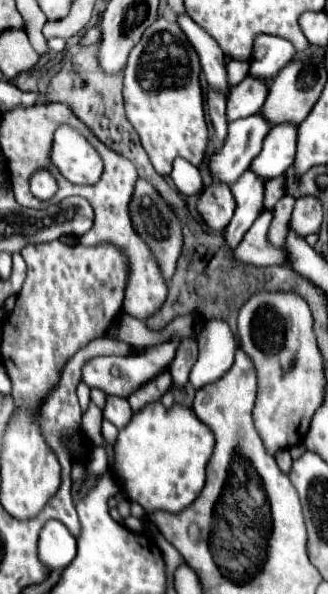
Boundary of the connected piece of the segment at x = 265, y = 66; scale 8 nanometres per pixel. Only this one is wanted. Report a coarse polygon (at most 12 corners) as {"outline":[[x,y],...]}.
{"outline":[[259,34],[249,76],[271,80],[295,56],[285,38]]}

